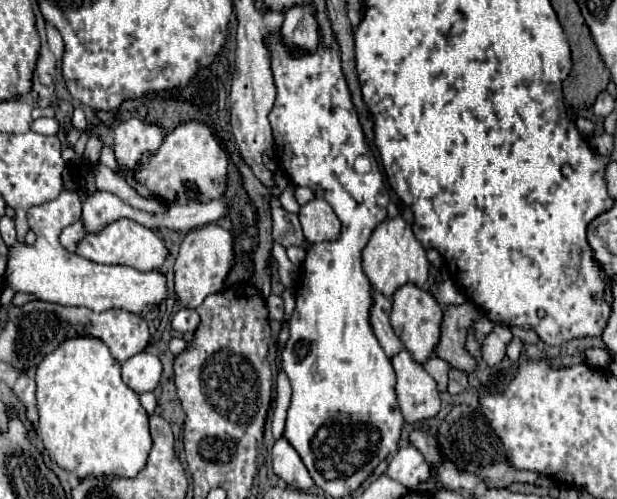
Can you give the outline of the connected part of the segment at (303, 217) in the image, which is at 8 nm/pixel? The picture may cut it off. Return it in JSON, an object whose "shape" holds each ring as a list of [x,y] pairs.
{"shape":[[[313,199],[299,211],[299,221],[309,243],[335,241],[341,235],[341,221],[325,199]]]}

